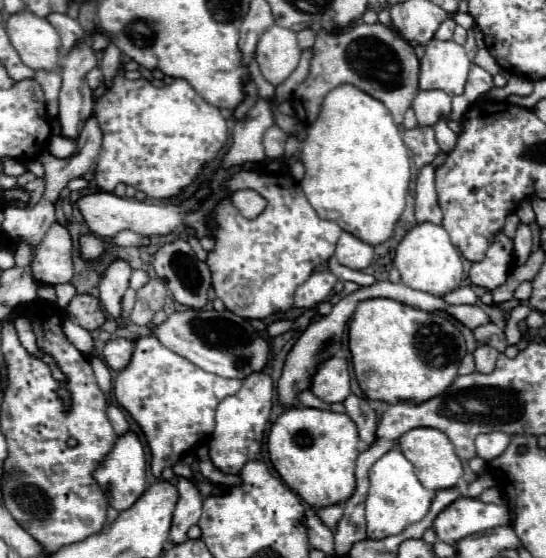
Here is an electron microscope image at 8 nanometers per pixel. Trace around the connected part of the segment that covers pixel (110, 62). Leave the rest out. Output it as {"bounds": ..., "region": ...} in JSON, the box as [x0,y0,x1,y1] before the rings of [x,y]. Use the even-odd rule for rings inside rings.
{"bounds":[101,42,121,86],"region":[[[109,42],[109,46],[103,52],[103,60],[101,60],[101,72],[105,76],[107,86],[111,86],[111,80],[115,78],[115,74],[119,72],[121,66],[121,52],[117,50],[117,46],[113,46],[113,42]]]}

